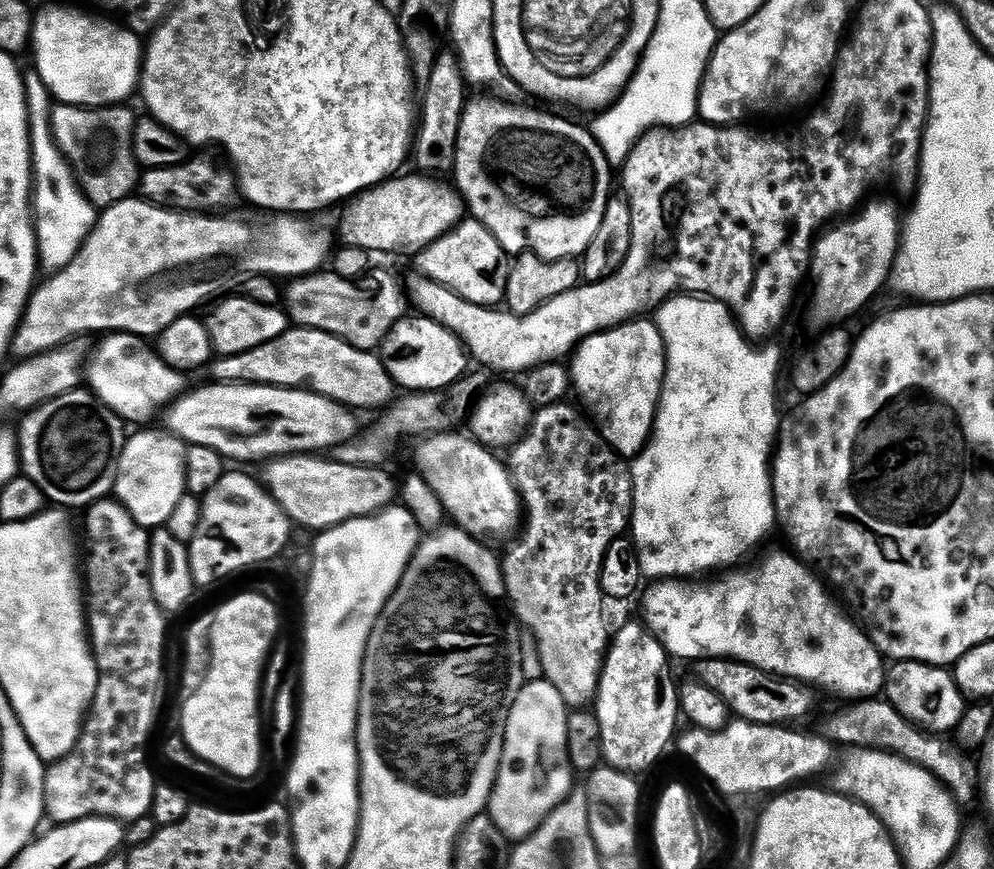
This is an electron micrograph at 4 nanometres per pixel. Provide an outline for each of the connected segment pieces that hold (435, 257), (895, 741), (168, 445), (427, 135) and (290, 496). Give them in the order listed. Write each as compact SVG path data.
M465 219L447 232L441 240L436 240L419 253L419 271L445 284L454 294L466 298L466 302L483 308L495 308L505 303L504 295L508 285L510 256L504 247L490 234L490 230L479 220Z
M865 698L847 706L849 708L840 708L837 712L830 713L818 728L819 735L829 744L844 744L845 749L876 748L879 752L893 752L896 756L906 757L928 772L933 772L957 801L970 799L972 792L974 796L978 788L977 769L972 769L972 764L968 761L971 759L967 755L956 753L951 747L948 749L940 741L943 739L939 735L929 734L902 718L902 714L898 714L898 710L894 710L894 706L884 698Z
M136 430L127 437L124 449L120 455L120 469L116 475L115 499L119 500L128 512L143 528L155 530L167 525L170 514L174 514L174 506L186 495L186 454L188 448L179 436L171 431L144 432L148 430Z
M441 51L440 57L434 62L434 70L430 70L430 78L426 82L428 93L424 96L424 116L422 112L422 121L418 126L418 137L414 142L414 160L421 173L424 174L444 174L440 172L451 173L456 167L456 147L458 146L458 126L462 122L466 95L464 96L464 69L460 66L460 57L455 51Z
M293 454L273 459L262 475L273 498L287 514L293 525L323 530L333 528L359 516L376 516L381 510L393 507L398 496L398 484L392 481L383 467L363 468L346 466L330 458L317 458L312 454Z

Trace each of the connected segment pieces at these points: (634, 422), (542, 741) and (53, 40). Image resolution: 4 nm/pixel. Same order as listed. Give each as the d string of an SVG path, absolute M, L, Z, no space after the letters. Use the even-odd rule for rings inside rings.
M637 318L607 332L595 332L581 342L571 357L570 380L574 392L580 395L579 403L619 456L635 458L647 448L656 427L667 361L662 334L648 318Z
M546 679L525 683L510 710L510 718L506 722L502 762L486 809L486 815L509 841L519 842L533 836L544 825L550 813L574 791L572 785L574 769L568 757L566 742L569 715L570 709L565 704L562 694L558 694L558 690L554 690L554 686L550 686L550 682Z
M58 6L38 12L33 19L31 43L38 74L55 101L72 107L113 107L137 91L143 72L143 41L137 33L101 17Z

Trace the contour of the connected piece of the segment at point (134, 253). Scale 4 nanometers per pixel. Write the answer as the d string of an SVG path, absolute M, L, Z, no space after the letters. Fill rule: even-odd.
M129 198L118 202L114 206L103 209L99 213L96 225L92 227L92 232L88 235L80 253L70 261L59 272L55 273L44 285L41 283L39 287L33 291L32 299L29 300L27 308L24 309L24 315L20 317L20 327L16 329L14 337L15 351L20 351L21 357L39 356L42 352L50 352L53 348L58 348L62 344L75 341L83 332L98 332L102 334L111 334L114 332L129 332L135 336L145 338L159 337L162 330L166 330L166 326L170 326L170 322L174 322L180 316L186 316L195 313L196 307L203 300L208 300L220 287L224 284L227 276L232 276L235 272L244 272L243 274L259 274L261 276L271 276L273 278L295 278L297 276L308 276L314 272L321 271L325 267L326 261L330 256L330 248L328 252L328 244L322 237L308 230L300 221L301 219L292 216L277 217L272 225L268 228L268 233L263 236L260 232L252 232L252 228L248 224L243 224L240 220L220 220L216 214L193 214L191 212L177 212L170 208L162 208L159 204L150 204L143 198Z

